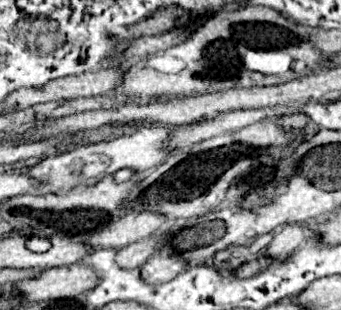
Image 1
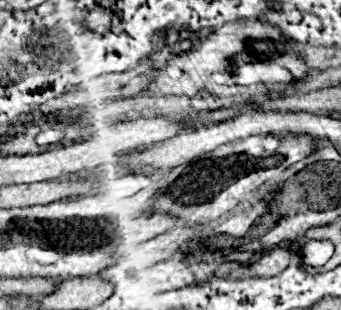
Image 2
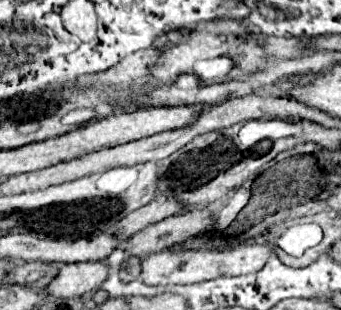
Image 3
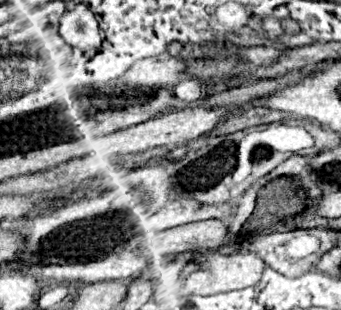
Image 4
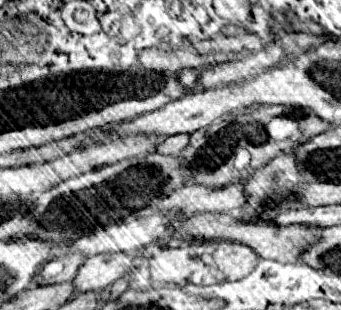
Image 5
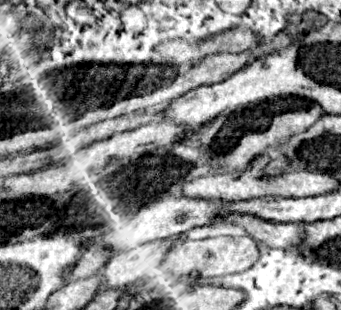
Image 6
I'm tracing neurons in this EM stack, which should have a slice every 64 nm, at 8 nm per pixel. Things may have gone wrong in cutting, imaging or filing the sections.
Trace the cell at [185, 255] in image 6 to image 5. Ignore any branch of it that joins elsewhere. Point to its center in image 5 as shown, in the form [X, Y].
[208, 264]

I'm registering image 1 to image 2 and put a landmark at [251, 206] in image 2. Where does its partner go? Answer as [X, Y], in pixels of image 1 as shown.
[251, 193]

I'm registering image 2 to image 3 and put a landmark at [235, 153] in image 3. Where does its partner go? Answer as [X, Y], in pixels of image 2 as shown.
[251, 161]

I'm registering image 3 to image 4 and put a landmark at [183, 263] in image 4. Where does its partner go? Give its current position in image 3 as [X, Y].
[182, 252]

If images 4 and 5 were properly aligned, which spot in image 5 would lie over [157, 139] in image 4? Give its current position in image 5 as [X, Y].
[156, 128]

